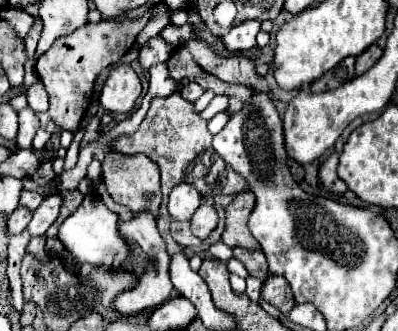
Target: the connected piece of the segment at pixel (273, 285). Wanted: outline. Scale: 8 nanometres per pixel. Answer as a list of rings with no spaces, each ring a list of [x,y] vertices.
[[[270,275],[268,281],[264,281],[262,299],[266,299],[270,305],[278,307],[284,315],[288,315],[292,311],[292,307],[296,305],[288,281],[284,277],[278,277],[278,275]]]

